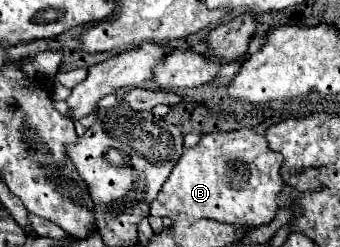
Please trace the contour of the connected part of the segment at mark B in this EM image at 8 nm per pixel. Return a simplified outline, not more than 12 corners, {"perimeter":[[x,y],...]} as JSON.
{"perimeter":[[250,128],[186,148],[150,216],[270,224],[282,156]]}

